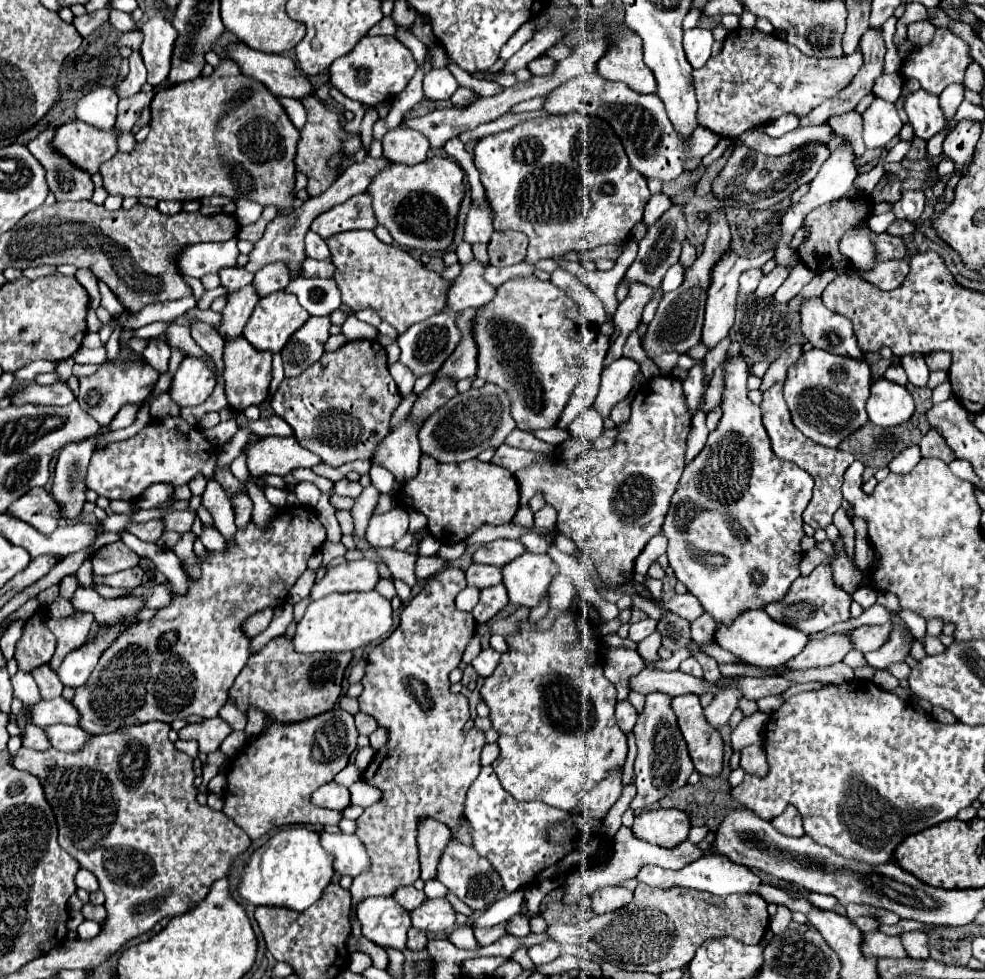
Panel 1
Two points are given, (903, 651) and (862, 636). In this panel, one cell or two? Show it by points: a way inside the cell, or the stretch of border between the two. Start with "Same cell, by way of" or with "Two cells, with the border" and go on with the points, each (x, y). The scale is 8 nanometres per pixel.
Two cells, with the border (864, 654), (880, 649), (884, 642), (887, 642), (888, 638), (890, 638), (894, 625)

